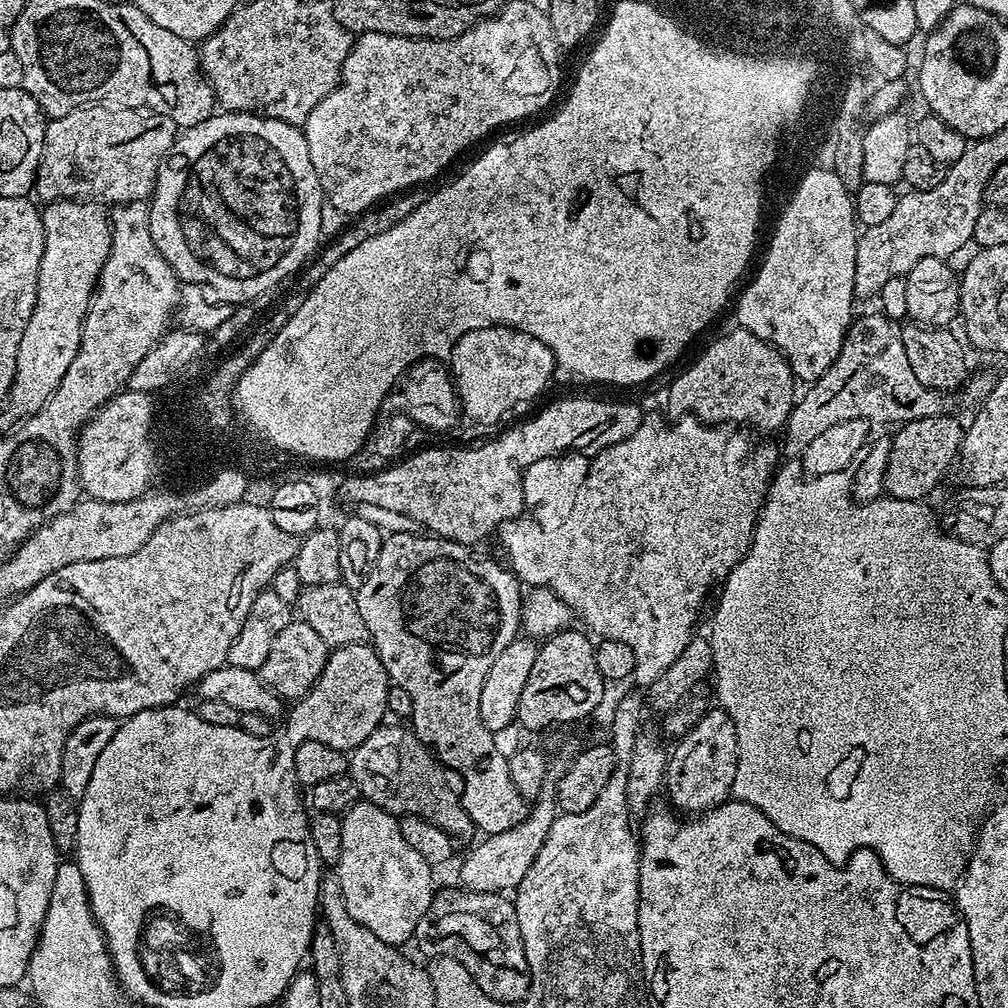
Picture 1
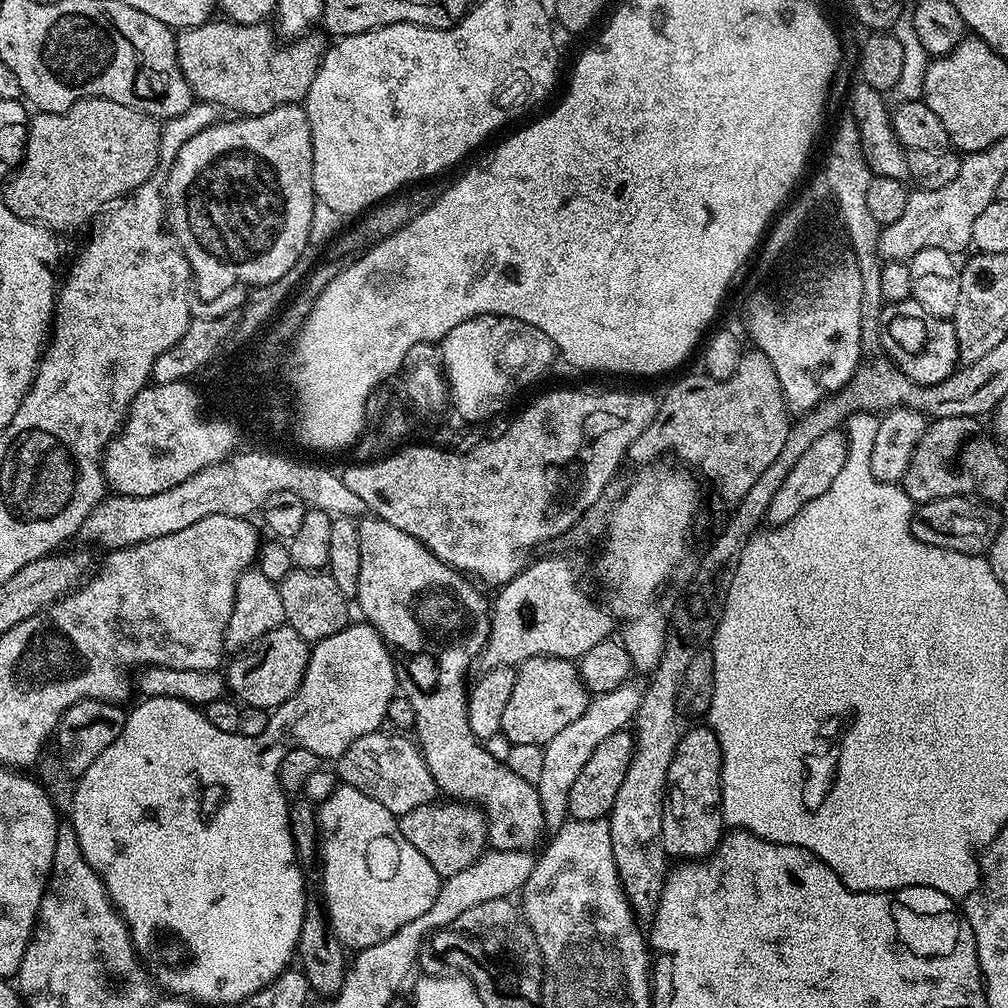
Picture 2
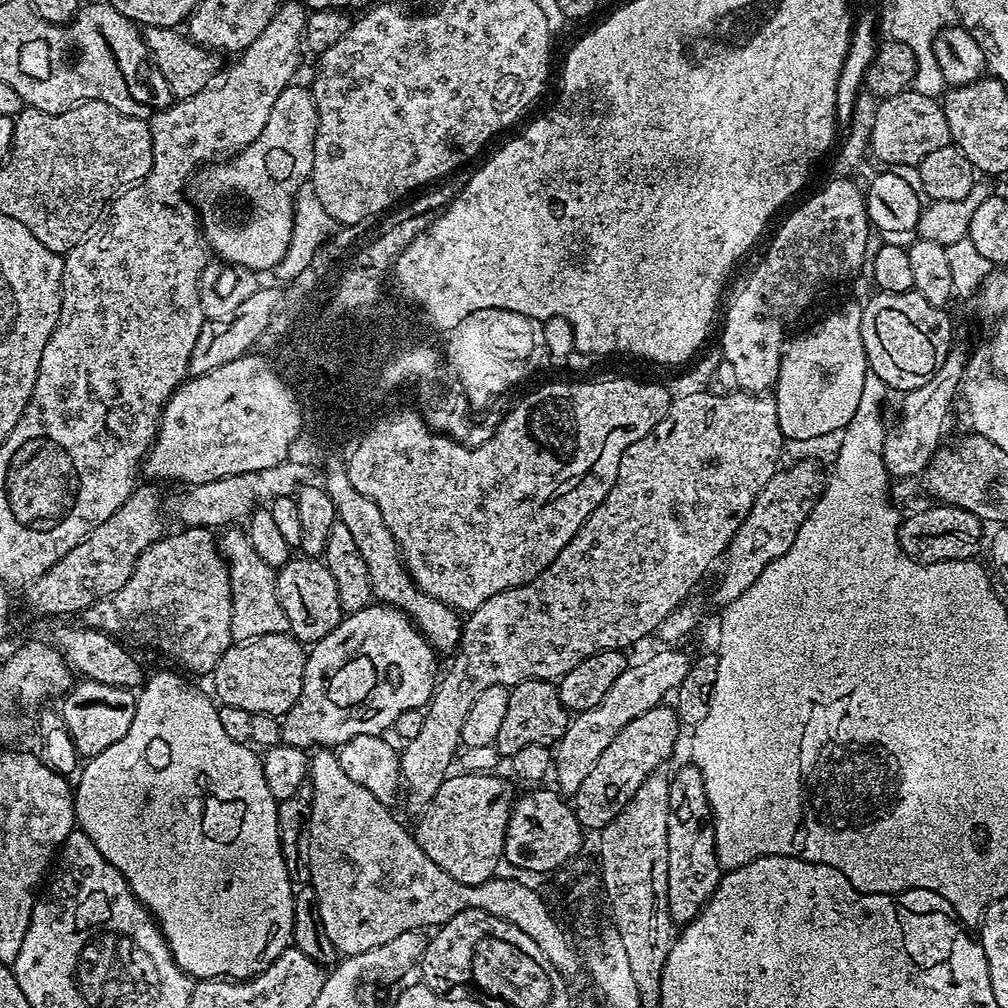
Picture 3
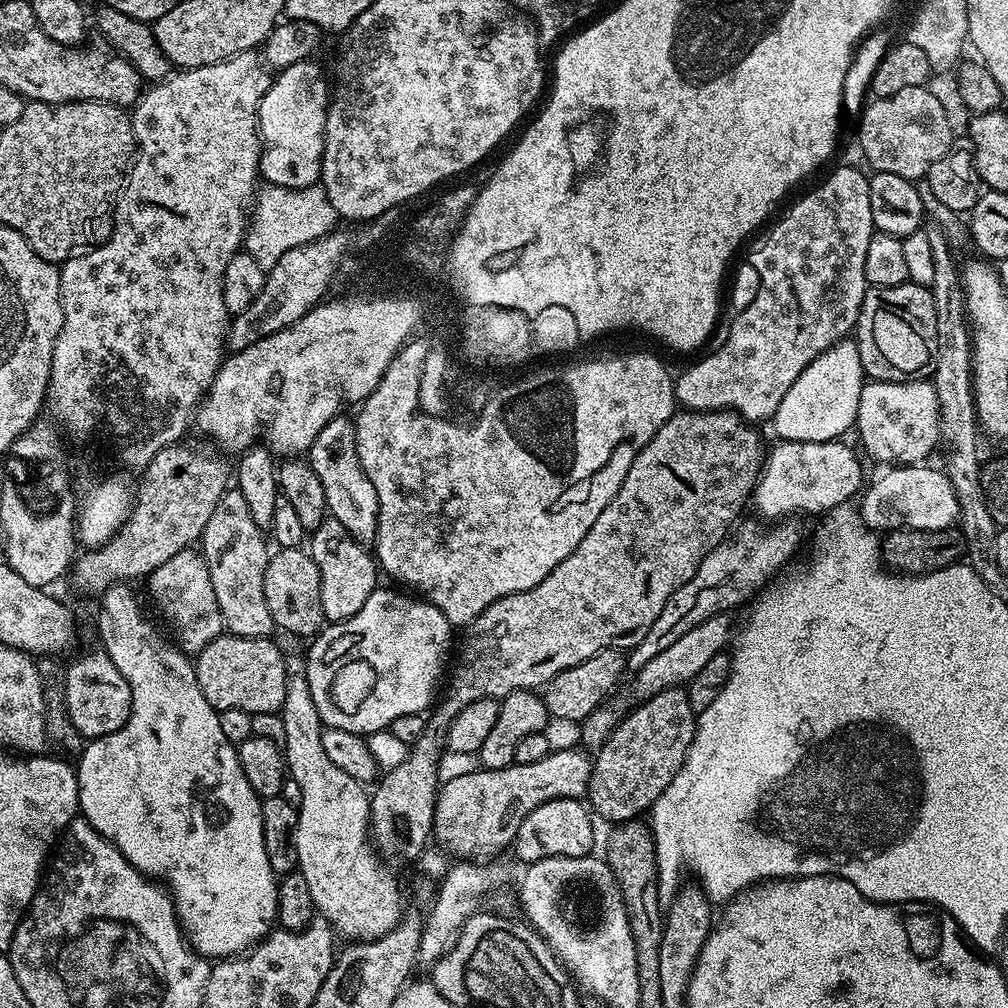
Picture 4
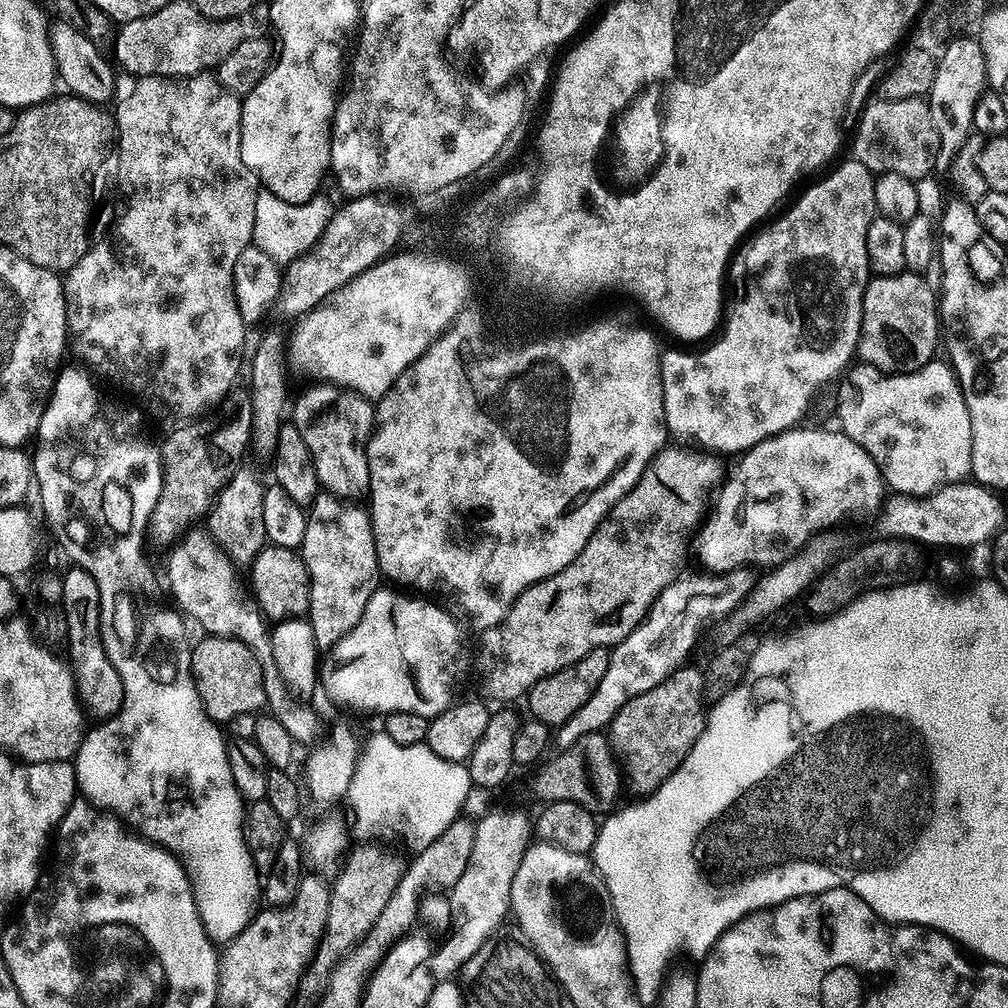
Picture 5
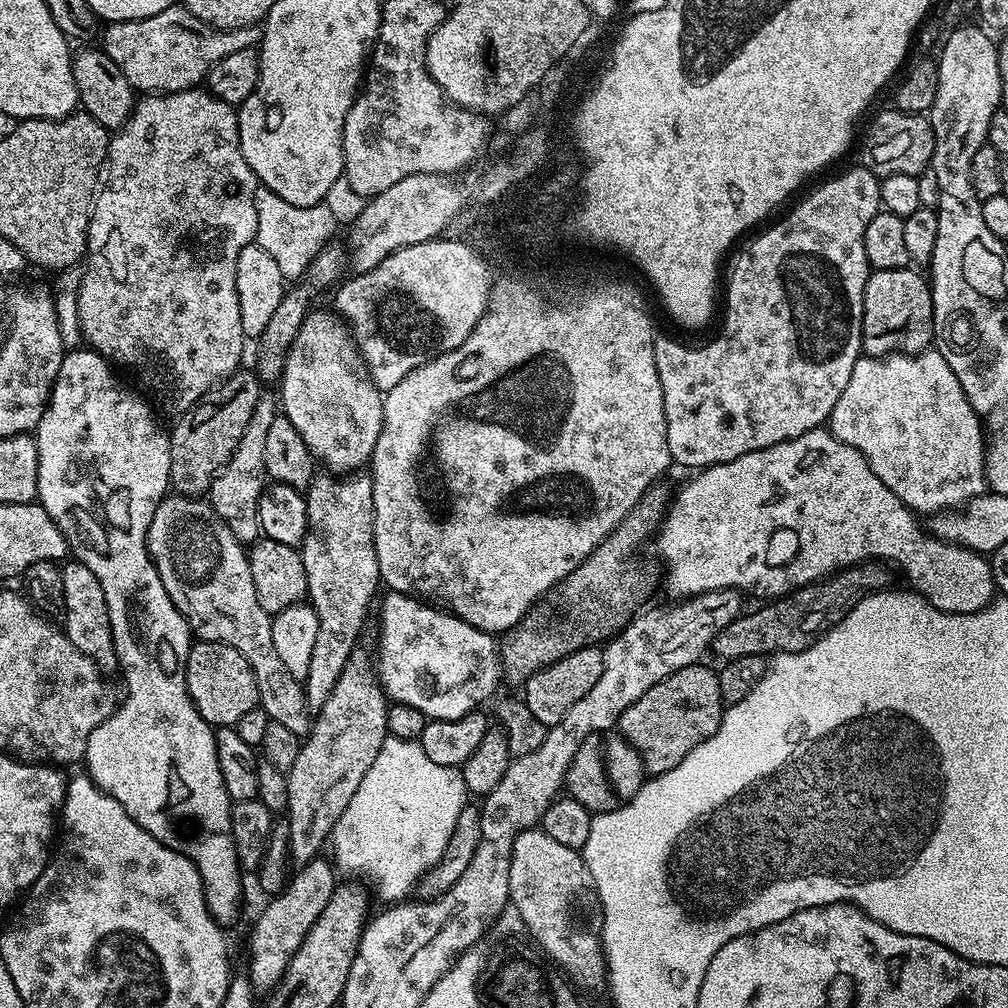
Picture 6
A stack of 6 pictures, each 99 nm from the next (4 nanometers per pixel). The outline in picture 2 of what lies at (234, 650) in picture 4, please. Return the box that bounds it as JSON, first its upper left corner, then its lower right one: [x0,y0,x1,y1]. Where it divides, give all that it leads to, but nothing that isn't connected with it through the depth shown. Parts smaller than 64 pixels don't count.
[226,627,309,710]

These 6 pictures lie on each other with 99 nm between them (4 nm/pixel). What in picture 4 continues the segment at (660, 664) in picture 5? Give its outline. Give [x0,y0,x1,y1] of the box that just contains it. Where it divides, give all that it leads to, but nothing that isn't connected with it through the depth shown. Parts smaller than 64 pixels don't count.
[627,518,800,670]

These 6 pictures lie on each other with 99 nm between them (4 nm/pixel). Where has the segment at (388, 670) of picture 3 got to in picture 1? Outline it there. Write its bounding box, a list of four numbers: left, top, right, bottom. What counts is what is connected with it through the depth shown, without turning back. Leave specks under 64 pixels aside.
[260,644,389,752]

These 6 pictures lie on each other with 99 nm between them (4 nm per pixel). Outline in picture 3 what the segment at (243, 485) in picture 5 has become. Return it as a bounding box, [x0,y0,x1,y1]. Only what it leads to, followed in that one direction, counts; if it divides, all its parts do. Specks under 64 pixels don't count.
[218,526,288,642]

